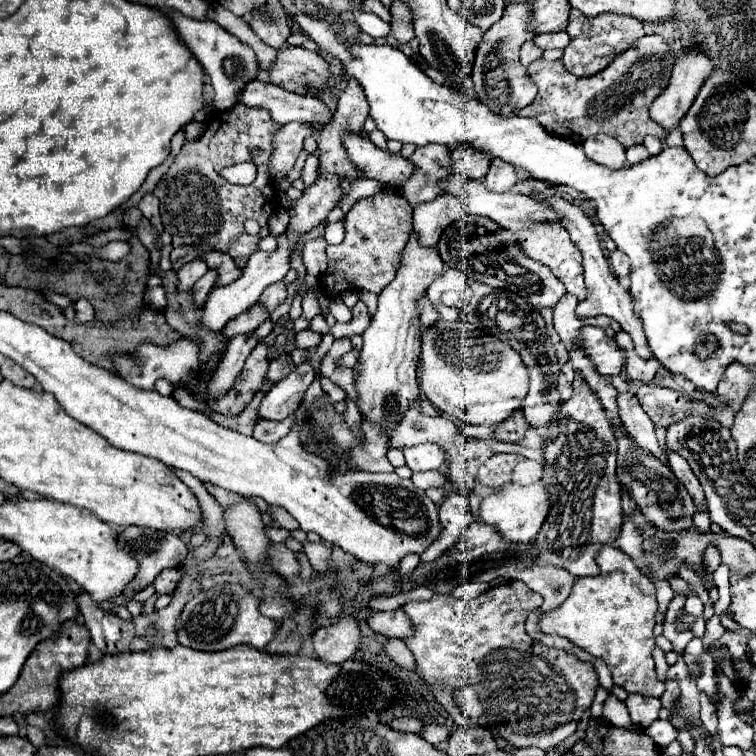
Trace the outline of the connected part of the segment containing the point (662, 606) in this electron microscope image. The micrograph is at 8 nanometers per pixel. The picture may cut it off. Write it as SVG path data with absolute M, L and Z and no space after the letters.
M653 580L655 588L657 588L657 602L659 602L659 610L657 610L657 624L663 624L665 620L665 612L667 612L667 606L673 598L673 590L669 586L669 582L665 580Z

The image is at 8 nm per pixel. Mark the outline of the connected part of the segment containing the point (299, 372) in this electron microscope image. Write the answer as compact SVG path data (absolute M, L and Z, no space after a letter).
M303 360L303 364L295 366L291 374L273 384L271 390L265 394L259 408L259 418L265 420L269 418L267 414L277 414L277 420L283 420L291 412L295 412L303 402L307 386L313 382L313 374L315 372L309 360Z

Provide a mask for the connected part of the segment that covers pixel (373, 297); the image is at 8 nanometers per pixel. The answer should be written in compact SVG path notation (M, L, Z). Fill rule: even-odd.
M359 290L358 297L365 303L369 310L369 316L372 318L377 310L378 295L366 290Z

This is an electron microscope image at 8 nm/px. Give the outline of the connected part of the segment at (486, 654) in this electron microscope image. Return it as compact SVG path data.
M505 582L505 584L499 584L499 586L493 586L489 588L487 592L483 592L481 596L473 598L473 600L461 600L461 598L455 598L453 594L435 594L433 600L429 602L407 602L403 606L405 614L409 616L411 624L413 624L413 636L409 636L405 640L407 648L413 652L415 656L415 662L417 662L417 674L427 682L427 684L433 684L433 686L447 686L453 690L453 694L457 694L463 686L471 686L477 696L479 696L479 704L483 706L483 714L477 718L479 722L485 722L487 730L491 734L495 734L499 740L503 740L505 744L513 746L513 748L543 748L543 750L551 750L553 746L557 746L561 740L569 738L575 730L577 730L577 722L581 720L581 714L583 710L587 710L595 698L595 688L597 688L597 674L593 672L593 668L585 662L579 662L577 658L573 658L569 652L563 652L559 648L549 648L549 646L543 646L541 642L535 642L531 640L531 636L527 636L525 632L525 626L523 626L523 620L527 618L527 614L531 610L535 610L537 606L541 606L541 596L537 592L533 592L531 588L527 588L527 584L523 582Z

